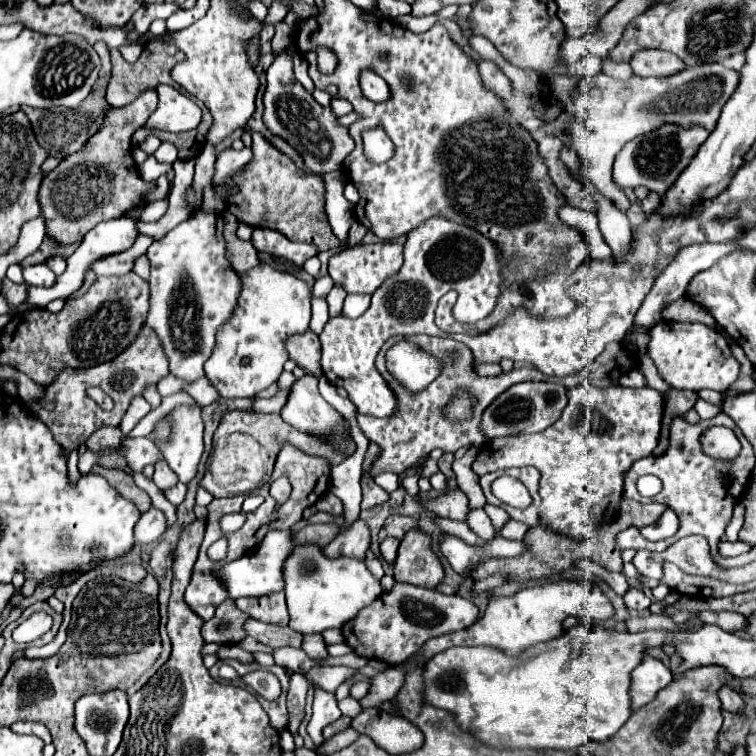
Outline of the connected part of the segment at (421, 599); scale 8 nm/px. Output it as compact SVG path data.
M396 583L392 591L382 593L370 607L364 607L350 623L346 623L346 627L342 627L342 633L348 645L350 635L356 639L356 643L352 645L356 655L396 665L414 655L428 639L466 629L476 621L476 617L476 605L464 597L442 595L434 589Z

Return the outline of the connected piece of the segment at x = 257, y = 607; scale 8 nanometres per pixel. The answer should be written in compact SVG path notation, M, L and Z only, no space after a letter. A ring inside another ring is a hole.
M280 593L276 595L268 595L266 599L250 599L250 597L242 597L242 599L234 599L234 605L250 615L252 619L258 619L262 623L274 623L274 625L288 625L288 607L286 607L286 599Z

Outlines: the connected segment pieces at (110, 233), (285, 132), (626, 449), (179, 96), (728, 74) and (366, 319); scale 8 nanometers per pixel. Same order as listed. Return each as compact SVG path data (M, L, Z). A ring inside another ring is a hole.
M118 217L118 219L110 219L110 221L104 221L104 223L98 223L92 231L86 233L82 245L68 257L68 271L64 271L56 283L52 287L32 287L28 285L28 291L26 291L26 301L24 305L32 305L32 307L46 307L50 301L54 299L68 299L80 285L82 285L86 272L90 269L91 263L98 257L104 257L114 253L120 253L132 247L134 239L138 237L138 229L134 225L136 221L130 219L130 217Z
M290 43L266 71L268 87L264 93L264 123L274 135L284 137L302 153L304 163L312 173L324 175L328 171L342 169L342 161L354 149L354 141L348 135L346 127L336 125L336 115L330 111L330 107L320 107L314 97L296 81L292 63L292 57L296 53L296 43Z
M580 383L568 389L568 405L564 407L560 419L554 425L550 425L540 433L496 437L484 443L472 469L476 475L486 475L496 469L508 467L524 467L524 465L536 467L542 473L540 521L544 521L544 525L550 527L554 533L564 535L576 543L582 543L588 537L592 537L596 529L604 523L606 511L610 511L610 519L614 517L616 505L620 505L622 497L624 473L634 461L648 457L654 451L660 435L660 419L662 419L662 393L658 393L652 387L626 389L614 385L598 389L590 383Z
M158 85L156 91L160 91L158 109L148 117L144 129L182 133L200 125L202 111L196 105L196 101L192 101L172 85Z
M720 63L688 67L678 75L670 75L666 79L642 79L634 75L630 81L616 81L606 77L604 73L582 79L568 107L568 111L576 115L576 121L568 129L574 151L578 151L584 163L582 177L588 183L594 183L594 187L598 187L598 191L602 191L604 195L610 195L618 209L626 211L630 201L612 181L612 163L618 151L630 139L652 131L662 123L678 123L682 127L698 123L712 131L724 103L736 91L738 83L740 73Z
M442 217L428 219L422 227L410 231L410 235L406 239L406 245L404 245L404 265L400 267L400 271L396 275L390 275L374 291L372 303L366 309L366 313L360 315L358 319L344 319L340 315L328 319L324 331L320 333L322 371L324 371L326 379L334 387L344 387L348 391L348 399L356 405L356 409L360 413L374 415L374 417L392 415L394 409L396 409L394 393L388 389L386 381L382 379L382 375L374 367L374 359L376 359L378 349L394 335L408 337L408 335L424 333L424 335L446 337L446 333L442 329L438 329L436 323L434 323L434 311L436 311L436 305L438 305L440 297L446 295L450 289L458 291L458 298L452 310L453 316L457 321L472 324L484 319L494 309L494 303L496 303L496 297L498 297L498 291L500 291L498 289L498 285L500 285L500 263L502 263L502 257L500 257L498 249L484 235L476 233L474 229L470 229L466 225L458 225L458 223L442 219ZM446 265L456 265L456 267L462 267L462 269L470 267L470 271L474 271L474 274L469 279L440 279L440 273L450 273L450 271L446 271Z

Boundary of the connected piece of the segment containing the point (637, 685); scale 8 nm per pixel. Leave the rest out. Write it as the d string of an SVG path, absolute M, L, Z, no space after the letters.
M644 653L640 665L630 673L630 699L632 711L650 703L660 689L672 681L672 671L656 657Z

